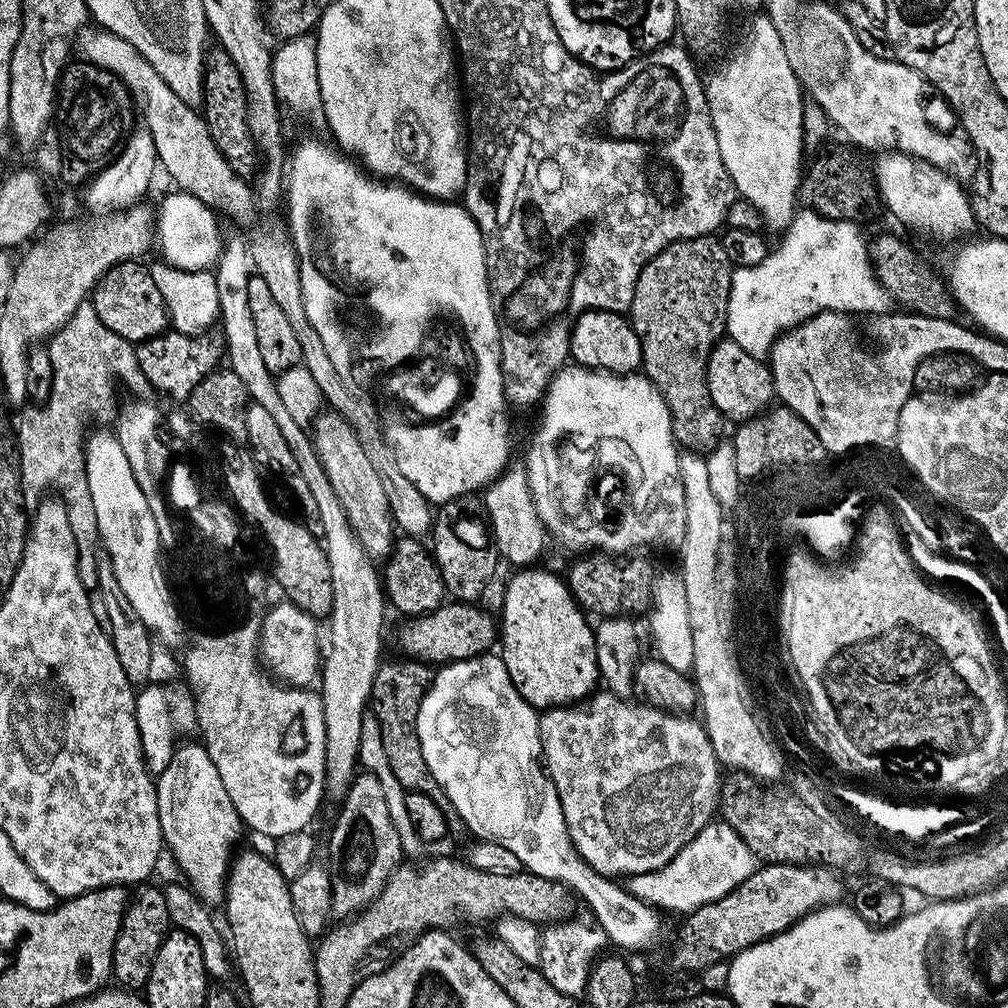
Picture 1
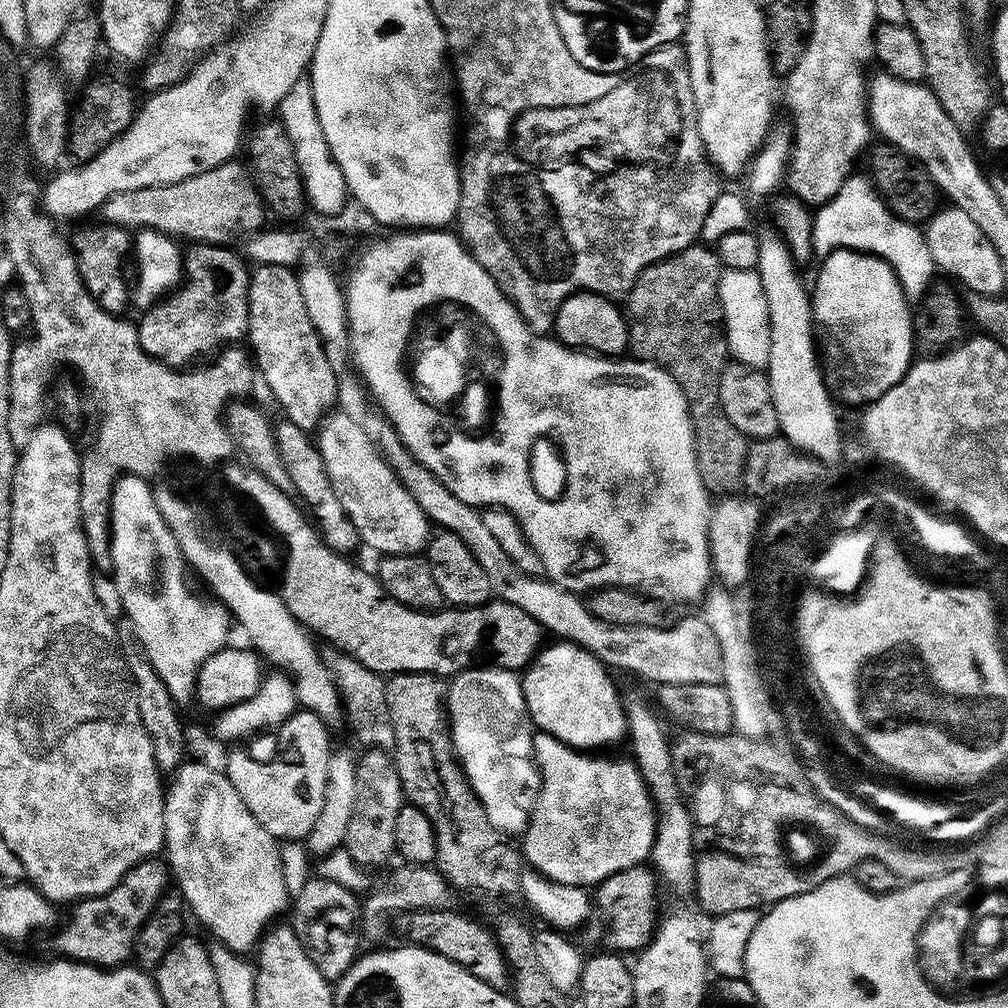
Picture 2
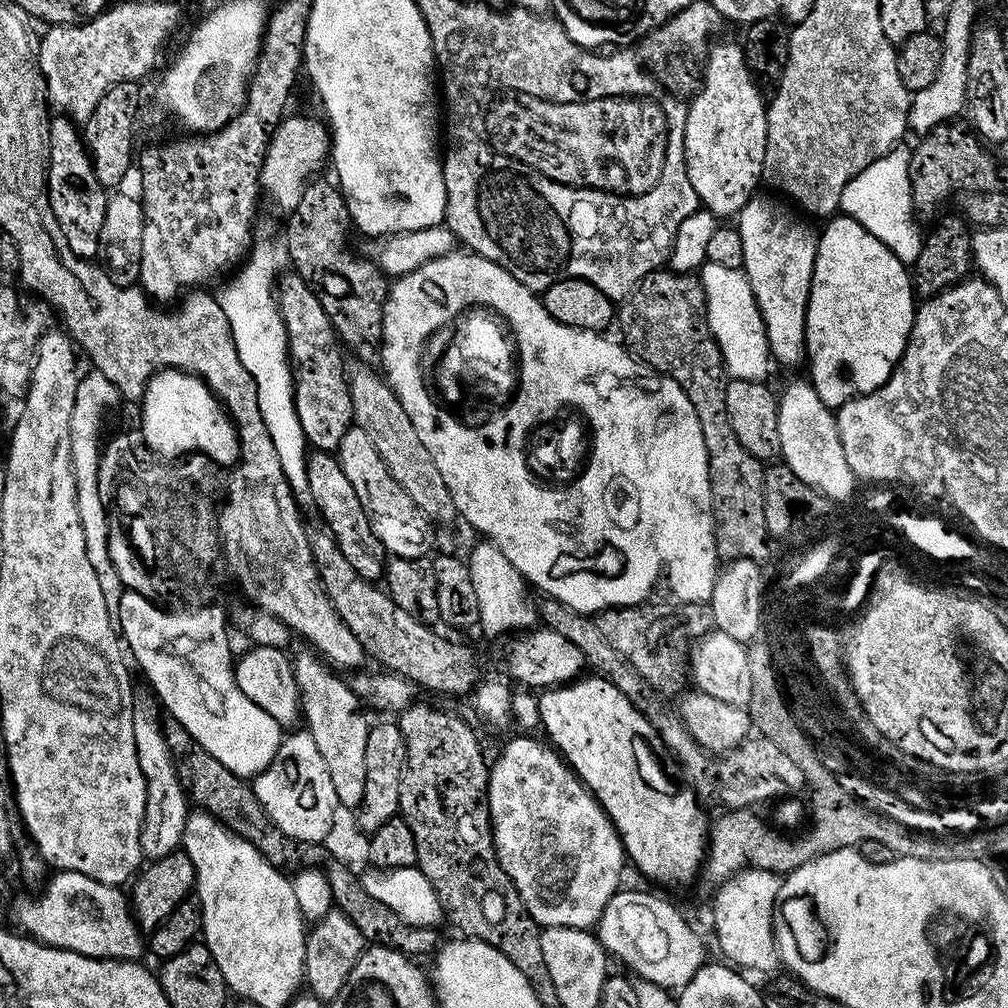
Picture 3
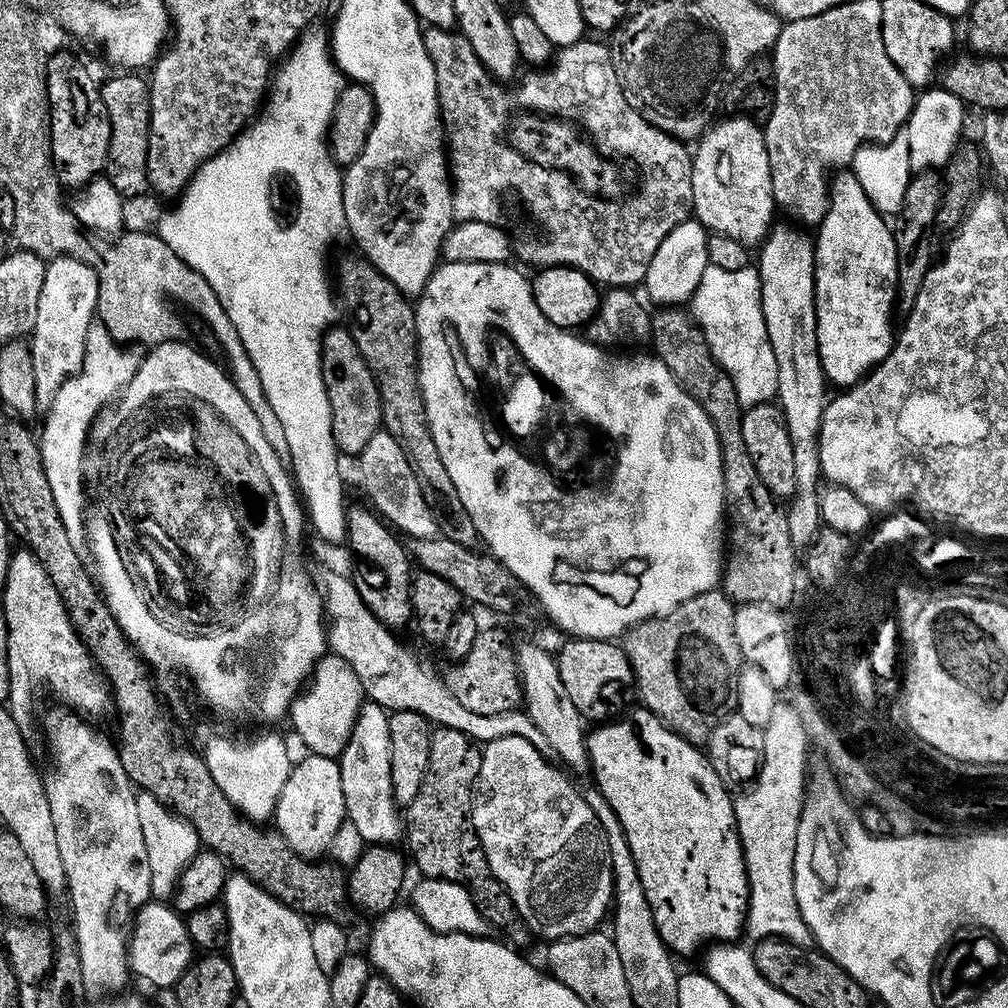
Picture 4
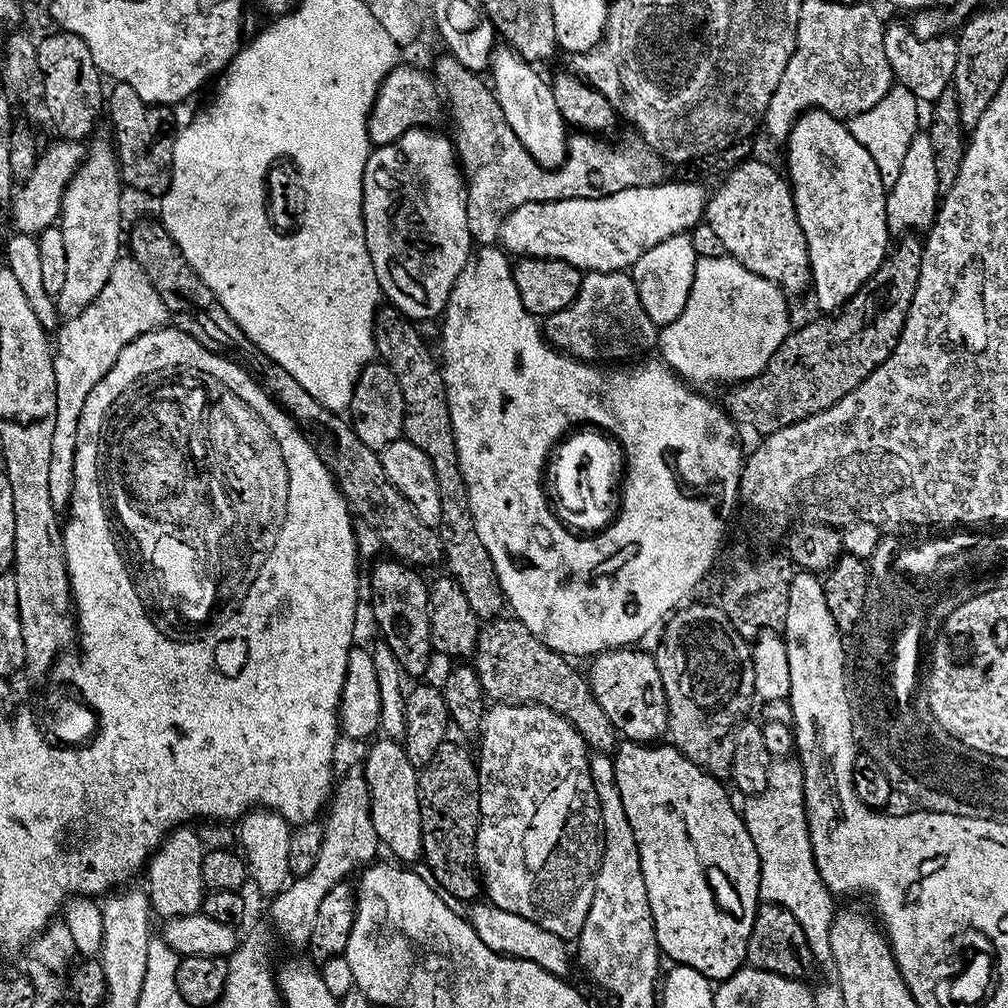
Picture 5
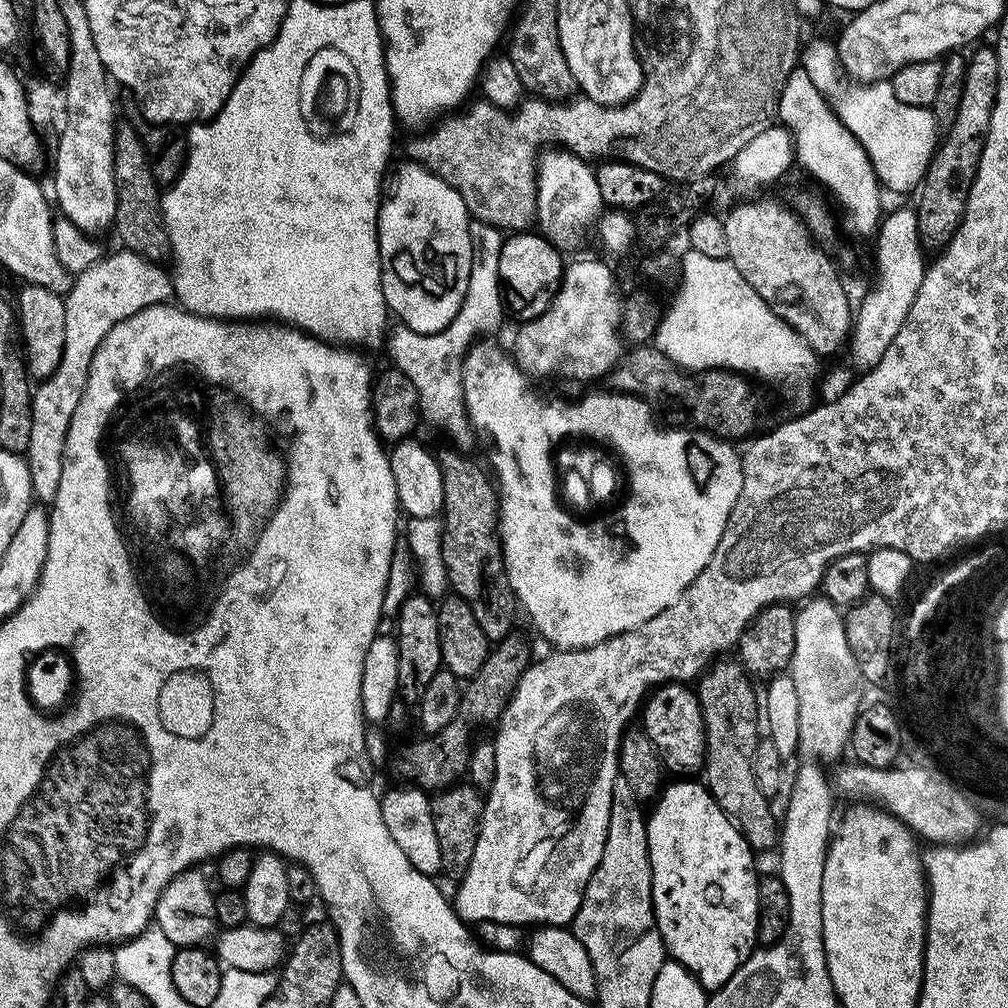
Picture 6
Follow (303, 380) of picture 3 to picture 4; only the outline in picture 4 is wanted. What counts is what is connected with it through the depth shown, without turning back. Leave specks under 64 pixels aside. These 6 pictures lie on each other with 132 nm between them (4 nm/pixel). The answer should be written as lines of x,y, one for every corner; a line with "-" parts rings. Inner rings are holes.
333,327
324,333
320,365
322,378
326,382
326,394
330,398
332,437
337,449
345,457
348,455
356,458
362,450
366,450
366,442
370,442
370,438
374,438
374,434
381,431
384,415
374,374
356,348
351,331
347,327
340,327

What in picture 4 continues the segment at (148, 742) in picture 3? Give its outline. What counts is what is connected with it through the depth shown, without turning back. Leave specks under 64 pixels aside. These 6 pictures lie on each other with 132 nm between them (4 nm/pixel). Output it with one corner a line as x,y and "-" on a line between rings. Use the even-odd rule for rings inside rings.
137,791
138,823
142,826
142,842
146,842
146,858
150,862
151,897
156,900
169,899
176,891
182,870
201,851
202,845
194,826
186,822
177,812
166,807
150,792

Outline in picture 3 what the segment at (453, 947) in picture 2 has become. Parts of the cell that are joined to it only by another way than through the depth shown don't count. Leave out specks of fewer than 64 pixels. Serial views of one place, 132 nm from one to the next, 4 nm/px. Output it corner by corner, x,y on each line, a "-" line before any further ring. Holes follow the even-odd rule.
165,719
163,726
164,737
176,763
180,785
184,787
184,795
197,809
208,812
215,820
221,820
230,831
253,844
278,869
296,870
301,866
324,866
327,862
326,873
332,891
333,905
348,916
350,922
354,922
354,926
358,926
358,930
369,945
389,948
409,958
428,955
431,957
437,951
441,940
435,927
423,928
402,922
402,918
398,918
398,914
394,914
390,906
378,902
378,898
373,898
363,889
359,875
352,873
341,862
330,859
323,843
297,843
291,840
270,818
270,814
266,814
262,802
258,802
255,787
245,777
226,770
226,766
222,766
222,762
218,762
214,754
204,749
177,720

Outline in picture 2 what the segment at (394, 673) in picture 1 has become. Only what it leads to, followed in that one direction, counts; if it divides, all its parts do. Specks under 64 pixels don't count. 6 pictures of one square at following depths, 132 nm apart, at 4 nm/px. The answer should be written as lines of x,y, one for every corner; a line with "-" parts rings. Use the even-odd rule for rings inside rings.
402,672
392,674
384,681
386,707
390,709
390,722
394,722
394,759
398,778
404,787
407,803
414,805
426,818
434,830
436,858
434,868
452,890
477,896
480,900
496,900
499,896
512,896
520,892
519,878
522,871
522,856
512,849
511,839
499,832
486,818
480,800
472,792
452,750
452,737
446,715
446,684
439,676
430,672

